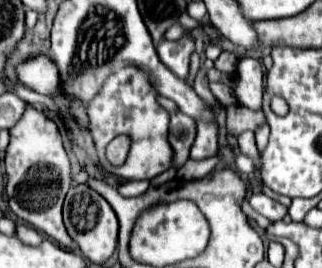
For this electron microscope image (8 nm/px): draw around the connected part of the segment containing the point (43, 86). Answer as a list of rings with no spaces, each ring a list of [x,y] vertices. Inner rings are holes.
[[[40,53],[28,57],[24,63],[16,67],[16,77],[24,87],[40,95],[60,97],[66,105],[74,101],[72,97],[66,97],[62,93],[62,79],[58,79],[58,67],[54,65],[54,59],[50,55]]]

